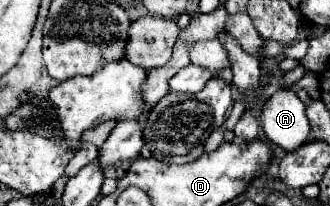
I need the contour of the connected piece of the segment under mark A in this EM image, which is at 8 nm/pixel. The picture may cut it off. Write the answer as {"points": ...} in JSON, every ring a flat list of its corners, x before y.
{"points":[[278,89,262,107,260,111,260,121,262,121,262,129,266,133,266,137,280,145,286,151,294,151,296,147,302,147,308,141,310,135,310,123,306,119,306,107,304,103,298,99,298,95,290,89]]}

